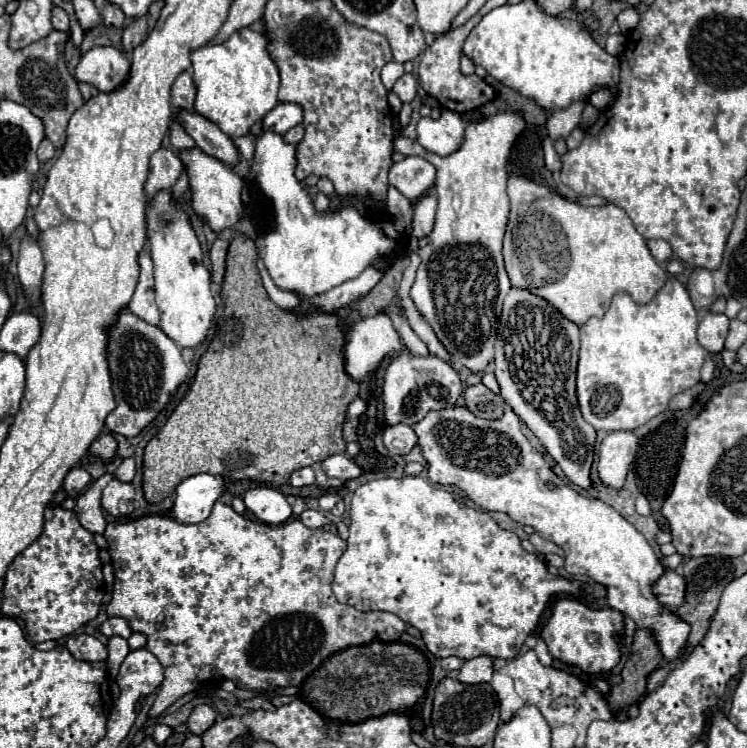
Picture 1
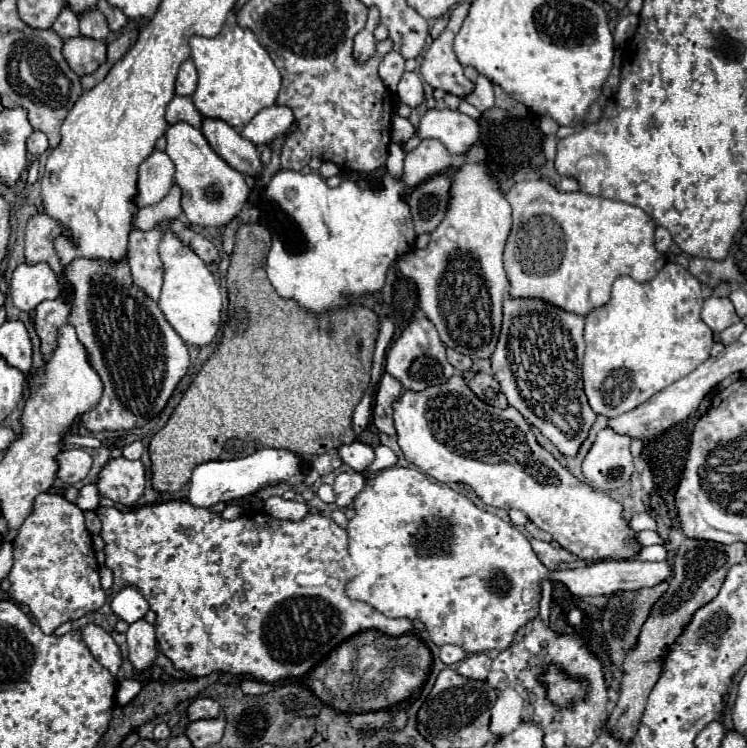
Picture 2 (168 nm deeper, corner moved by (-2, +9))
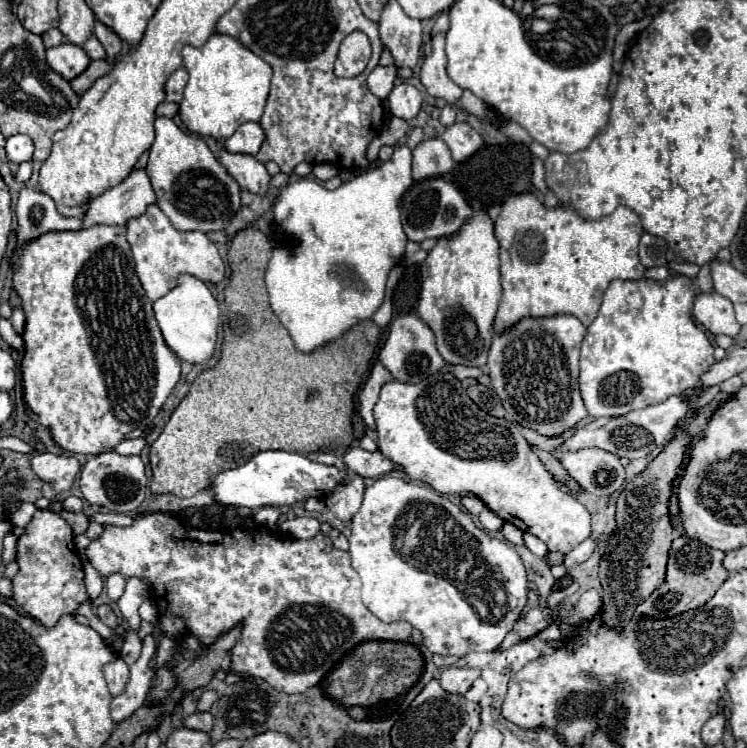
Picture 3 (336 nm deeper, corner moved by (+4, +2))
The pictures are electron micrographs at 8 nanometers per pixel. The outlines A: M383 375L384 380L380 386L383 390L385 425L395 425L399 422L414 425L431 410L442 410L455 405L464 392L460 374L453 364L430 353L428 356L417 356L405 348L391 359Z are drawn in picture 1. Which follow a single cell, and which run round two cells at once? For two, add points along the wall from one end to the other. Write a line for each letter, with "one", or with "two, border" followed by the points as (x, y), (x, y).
A: one

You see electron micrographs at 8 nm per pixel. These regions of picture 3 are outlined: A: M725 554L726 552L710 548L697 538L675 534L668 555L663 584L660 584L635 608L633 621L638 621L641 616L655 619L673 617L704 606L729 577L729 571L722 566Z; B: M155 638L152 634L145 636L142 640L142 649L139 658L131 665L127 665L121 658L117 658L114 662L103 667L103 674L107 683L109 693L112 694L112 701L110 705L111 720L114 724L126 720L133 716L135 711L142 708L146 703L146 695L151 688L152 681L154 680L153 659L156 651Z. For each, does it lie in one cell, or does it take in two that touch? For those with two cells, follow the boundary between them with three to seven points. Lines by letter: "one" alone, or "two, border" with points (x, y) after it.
A: one
B: two, border (130, 665), (129, 676), (124, 689), (121, 693), (112, 697)

